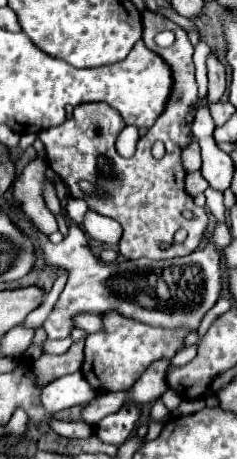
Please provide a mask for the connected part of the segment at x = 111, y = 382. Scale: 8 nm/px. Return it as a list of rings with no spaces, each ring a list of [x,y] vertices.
[[[116,311],[102,315],[104,331],[88,335],[84,349],[82,373],[90,387],[98,393],[126,391],[134,385],[138,375],[156,359],[174,357],[182,349],[182,339],[188,333],[186,329],[150,329],[144,323],[122,317]]]

